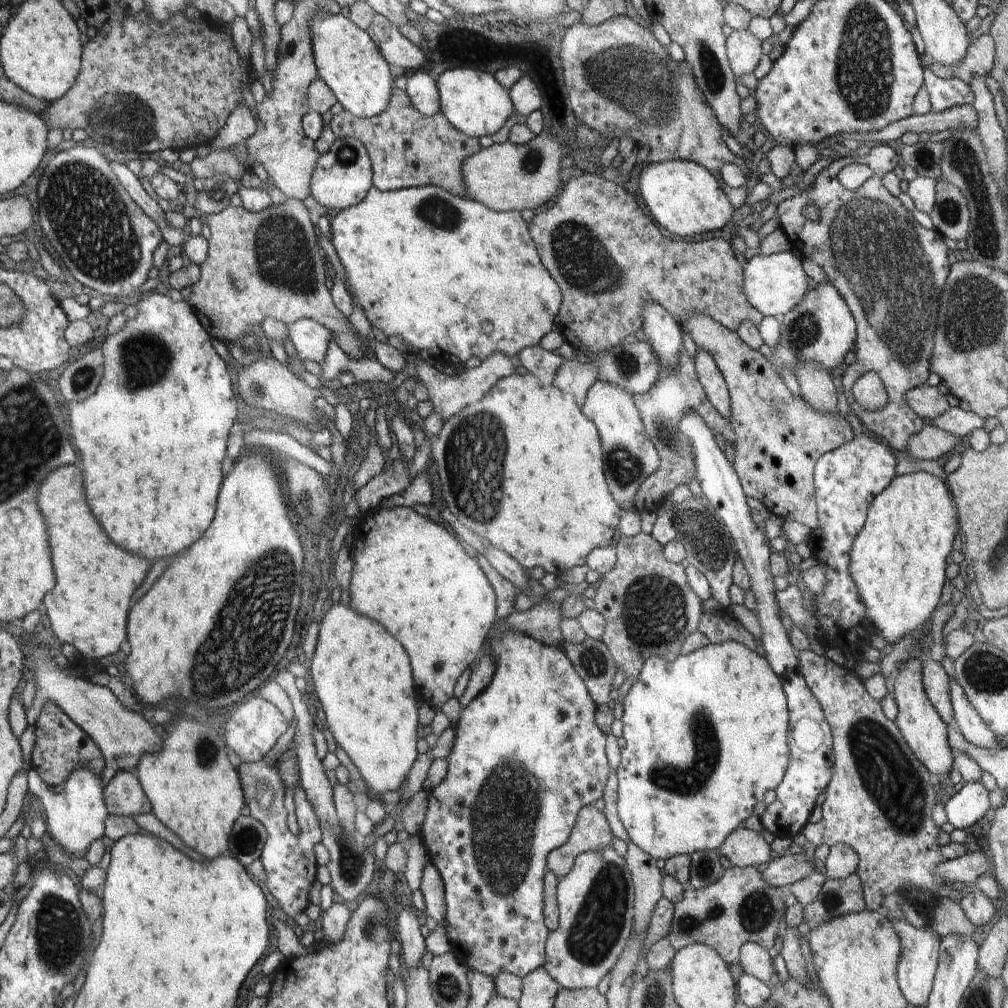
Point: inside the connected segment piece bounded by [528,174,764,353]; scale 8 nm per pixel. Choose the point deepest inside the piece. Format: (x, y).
(608, 259)

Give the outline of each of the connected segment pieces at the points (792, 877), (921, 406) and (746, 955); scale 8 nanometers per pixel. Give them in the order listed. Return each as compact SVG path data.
M788 853L777 856L760 868L762 878L766 884L779 889L787 889L793 883L799 882L815 872L815 866L812 861L808 861L805 854L790 855Z
M927 384L904 392L904 398L906 398L906 406L925 420L928 418L935 420L951 408L947 396L937 387Z
M747 943L741 947L739 962L746 974L754 976L762 983L769 984L775 972L769 952L755 943Z

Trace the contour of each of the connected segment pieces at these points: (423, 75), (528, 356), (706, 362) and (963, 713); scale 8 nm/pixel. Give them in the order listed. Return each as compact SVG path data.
M419 69L412 74L408 78L405 92L421 116L434 116L434 114L441 112L438 86L427 72L420 72Z
M540 346L524 348L519 356L521 366L524 366L529 374L536 376L543 386L553 385L558 368L565 362L565 358L560 354L549 352Z
M697 348L693 362L698 381L702 384L710 403L722 418L730 422L730 394L718 366L702 348Z
M950 677L950 702L953 709L953 716L957 723L957 730L974 746L979 748L992 748L998 750L1003 746L1004 740L999 739L986 726L978 712L964 695L960 684Z

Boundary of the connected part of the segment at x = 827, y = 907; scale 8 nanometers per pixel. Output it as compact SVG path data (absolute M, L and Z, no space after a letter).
M852 874L842 880L828 879L816 900L803 909L802 920L810 930L816 929L822 922L828 922L832 918L866 911L860 878Z

